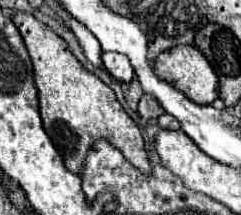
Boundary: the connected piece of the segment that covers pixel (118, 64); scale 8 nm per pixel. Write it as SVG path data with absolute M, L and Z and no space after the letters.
M102 53L102 61L104 61L106 71L112 77L116 77L118 81L122 81L122 83L132 81L134 69L132 69L132 65L130 65L126 55L120 55L120 53Z

